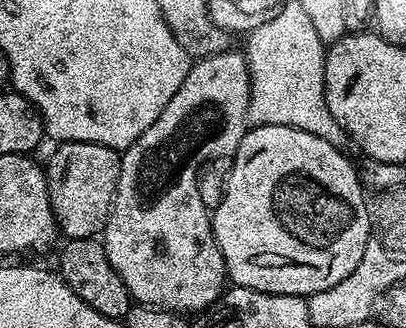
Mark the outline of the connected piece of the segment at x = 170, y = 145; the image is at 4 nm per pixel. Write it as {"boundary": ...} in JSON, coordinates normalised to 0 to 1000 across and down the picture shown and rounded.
{"boundary":[[[569,146],[510,177],[485,180],[470,198],[463,232],[453,232],[453,256],[443,256],[443,280],[433,280],[433,293],[424,293],[424,305],[414,305],[414,329],[404,329],[404,341],[394,341],[384,378],[374,378],[374,390],[365,390],[365,402],[347,409],[298,473],[300,521],[291,540],[291,570],[281,588],[281,631],[271,637],[271,665],[261,674],[256,747],[276,817],[286,817],[296,854],[305,854],[323,912],[333,924],[352,933],[392,933],[399,945],[436,945],[441,951],[478,945],[475,951],[495,951],[517,942],[549,893],[552,869],[547,872],[547,860],[559,857],[557,808],[552,805],[552,780],[532,744],[520,643],[512,628],[507,640],[507,616],[498,607],[498,579],[488,570],[488,527],[495,524],[498,503],[505,494],[522,491],[525,482],[564,485],[574,476],[586,457],[591,427],[606,412],[611,393],[611,363],[616,357],[611,341],[611,317],[616,314],[616,195],[603,162],[586,155],[584,165],[581,152]]]}

